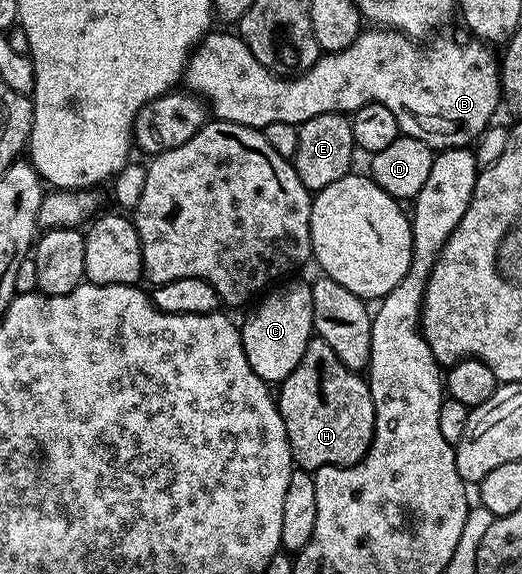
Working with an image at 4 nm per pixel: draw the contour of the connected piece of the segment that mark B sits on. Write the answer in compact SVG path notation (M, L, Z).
M214 29L203 35L198 46L191 51L184 72L184 83L193 94L205 100L217 118L232 121L236 125L259 129L273 122L301 125L320 113L353 113L369 103L379 103L392 109L401 134L416 137L416 141L424 141L435 149L469 148L470 142L489 125L494 110L500 107L502 76L496 51L494 55L493 49L485 47L487 44L483 40L473 37L453 39L450 35L442 35L439 39L431 38L427 47L417 47L419 44L413 38L398 30L372 30L363 30L352 41L352 45L344 49L319 54L317 61L304 73L279 77L256 61L241 34L229 35L226 31Z

